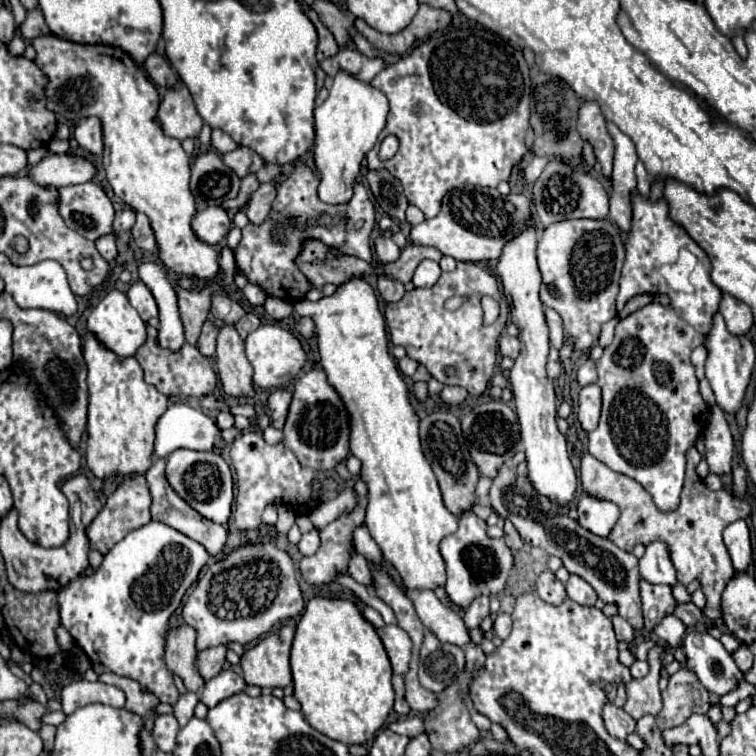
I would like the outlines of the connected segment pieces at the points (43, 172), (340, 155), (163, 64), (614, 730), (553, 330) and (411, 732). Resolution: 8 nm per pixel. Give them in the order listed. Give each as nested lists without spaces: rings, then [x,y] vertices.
[[[47,155],[39,163],[31,165],[27,173],[33,183],[41,187],[65,187],[91,181],[95,175],[95,165],[91,157],[81,155]]]
[[[339,71],[335,75],[333,87],[329,89],[329,97],[323,105],[315,107],[315,147],[313,157],[317,171],[321,175],[319,197],[325,203],[347,203],[353,195],[353,183],[359,175],[361,161],[367,151],[377,143],[379,133],[385,127],[389,113],[387,97],[371,87],[369,83],[359,81],[347,71]]]
[[[151,53],[147,59],[145,59],[145,69],[149,73],[149,77],[157,83],[157,85],[163,85],[163,87],[173,87],[177,83],[177,75],[173,71],[173,67],[169,65],[169,61],[159,55],[159,53]]]
[[[611,703],[603,707],[603,721],[607,731],[617,739],[625,739],[629,733],[635,731],[635,719],[627,715],[623,707],[615,707]]]
[[[545,307],[545,321],[547,321],[547,327],[549,327],[551,347],[561,349],[561,345],[563,345],[563,321],[561,321],[559,313],[549,309],[549,307]]]
[[[405,717],[405,719],[399,719],[399,721],[391,723],[389,729],[395,731],[395,733],[399,733],[399,735],[415,737],[417,733],[423,733],[425,725],[423,725],[423,719],[421,717]]]

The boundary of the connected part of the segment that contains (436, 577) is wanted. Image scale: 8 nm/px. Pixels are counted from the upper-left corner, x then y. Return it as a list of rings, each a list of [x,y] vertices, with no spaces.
[[[351,279],[337,289],[335,295],[325,297],[317,303],[299,301],[295,313],[313,317],[317,325],[317,341],[321,365],[327,373],[327,381],[337,389],[345,407],[351,415],[351,453],[361,459],[361,479],[369,487],[367,505],[367,529],[383,555],[395,565],[409,589],[435,589],[445,585],[445,563],[439,553],[439,541],[445,535],[455,533],[457,515],[449,513],[443,505],[441,491],[431,465],[427,463],[419,443],[419,419],[409,403],[407,385],[397,369],[395,359],[387,351],[385,319],[379,311],[375,291],[363,279]]]

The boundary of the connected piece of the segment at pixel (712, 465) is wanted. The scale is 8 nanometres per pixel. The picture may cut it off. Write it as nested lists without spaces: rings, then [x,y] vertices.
[[[716,405],[710,407],[705,431],[705,459],[711,473],[725,475],[731,473],[733,457],[733,437],[727,425],[724,412]]]

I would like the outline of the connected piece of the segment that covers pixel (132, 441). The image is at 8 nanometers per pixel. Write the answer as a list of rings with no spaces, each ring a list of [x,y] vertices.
[[[91,331],[83,337],[83,357],[87,363],[87,467],[99,479],[113,475],[145,473],[153,463],[155,423],[169,407],[169,397],[145,383],[143,369],[135,357],[119,359]]]

